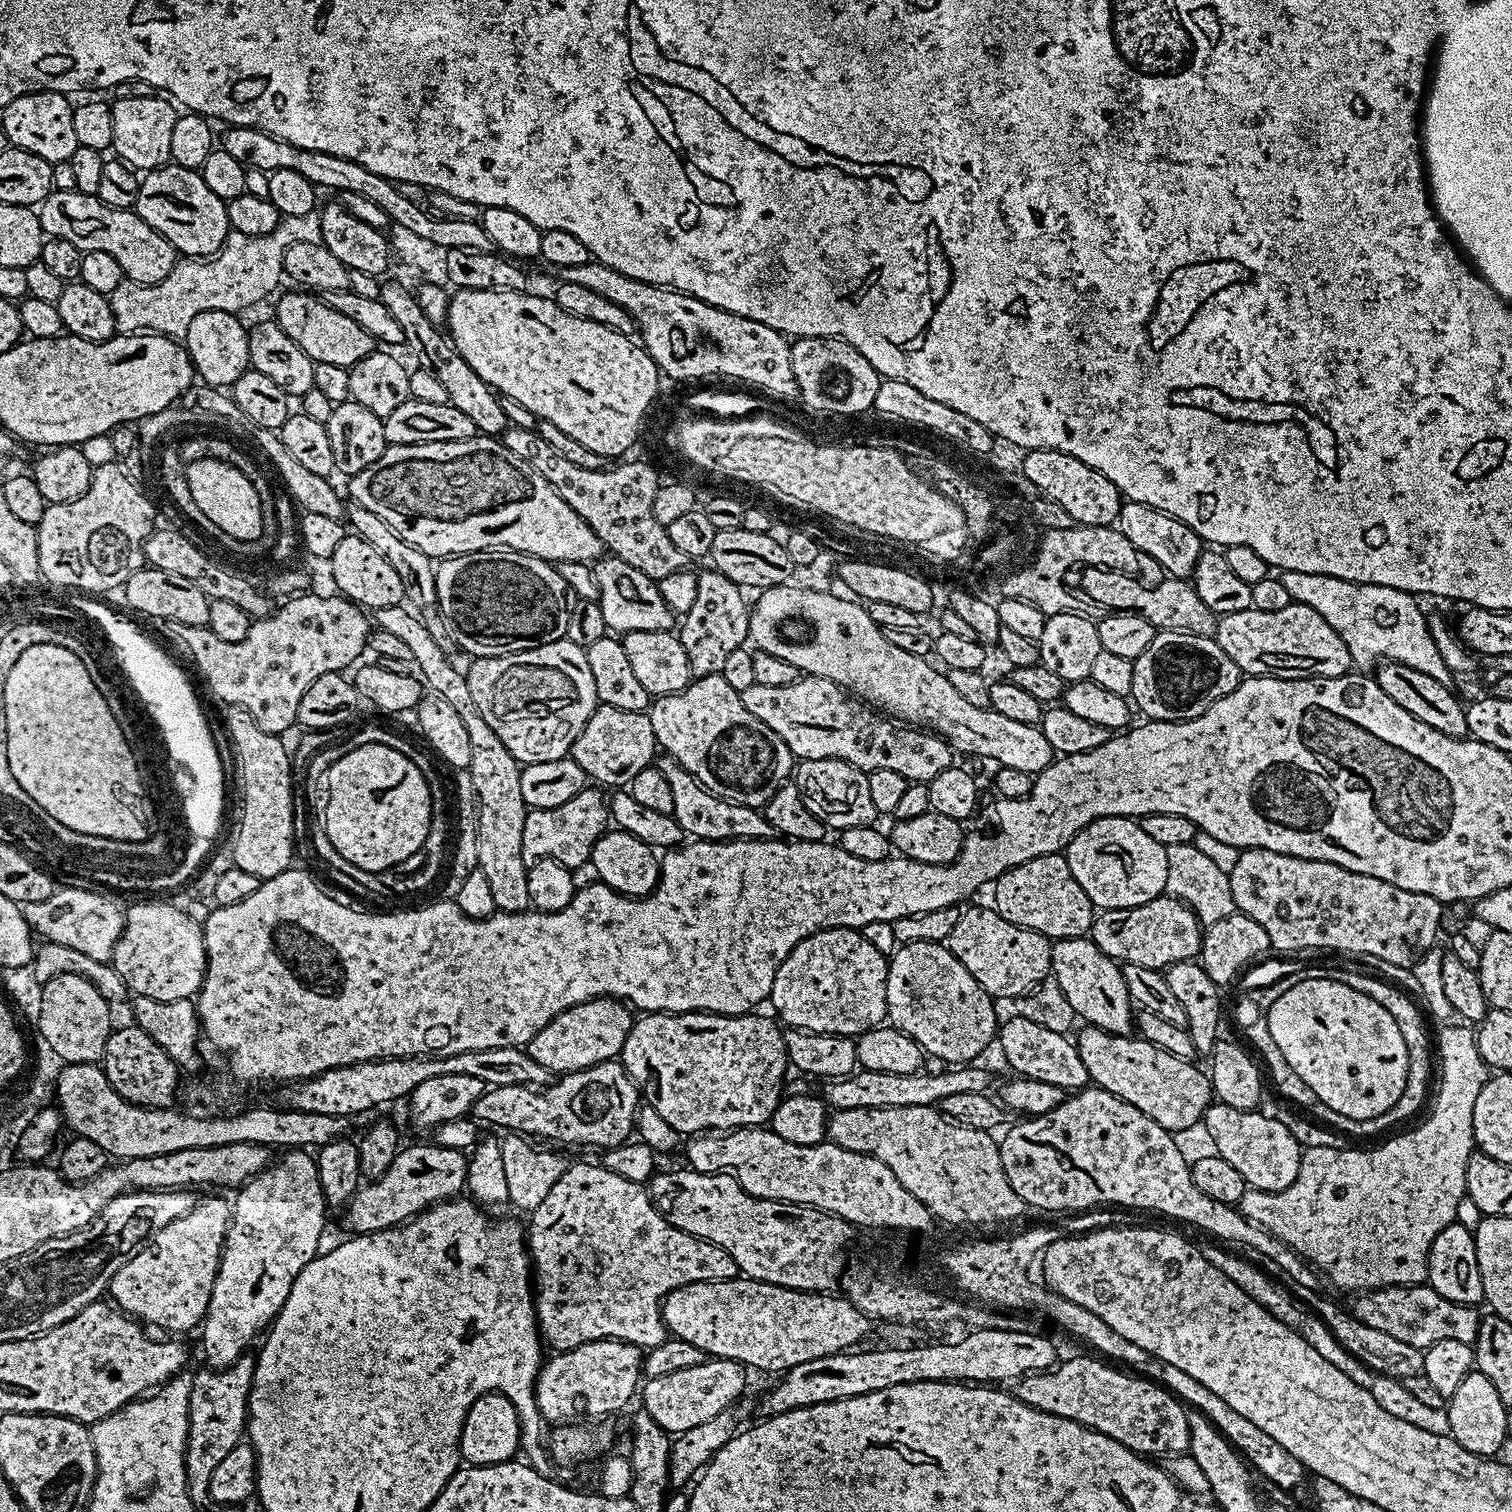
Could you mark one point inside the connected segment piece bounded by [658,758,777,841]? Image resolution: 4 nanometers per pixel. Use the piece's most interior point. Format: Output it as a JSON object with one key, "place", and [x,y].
{"place":[700,815]}

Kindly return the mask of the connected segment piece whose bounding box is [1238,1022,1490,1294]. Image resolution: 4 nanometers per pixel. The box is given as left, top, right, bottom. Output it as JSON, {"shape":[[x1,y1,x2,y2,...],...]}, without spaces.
{"shape":[[1452,1022,1440,1032,1440,1056,1438,1052,1438,1064,1440,1060,1440,1097,1436,1100,1436,1105,1432,1108,1432,1117,1425,1122,1421,1128,1416,1128,1413,1132,1404,1132,1401,1136,1396,1136,1393,1140,1388,1140,1385,1144,1380,1144,1377,1148,1368,1148,1363,1152,1360,1148,1345,1146,1342,1148,1331,1148,1330,1146,1314,1146,1303,1153,1303,1164,1300,1168,1300,1176,1288,1188,1281,1192,1260,1192,1255,1190,1245,1191,1243,1198,1239,1202,1240,1213,1252,1221,1252,1223,1265,1228,1272,1236,1277,1236,1285,1246,1291,1248,1298,1256,1303,1256,1309,1264,1318,1266,1341,1288,1344,1292,1356,1292,1355,1294,1367,1294,1373,1290,1383,1290,1386,1288,1398,1288,1410,1284,1422,1284,1428,1279,1428,1255,1430,1246,1434,1238,1446,1226,1450,1226,1456,1219,1458,1202,1466,1195,1466,1166,1468,1159,1474,1151,1474,1141,1472,1138,1472,1119,1474,1118,1474,1101,1478,1099,1478,1090,1488,1081,1490,1069,1485,1064,1482,1054,1478,1054,1476,1037,1473,1029,1468,1026,1461,1026]]}

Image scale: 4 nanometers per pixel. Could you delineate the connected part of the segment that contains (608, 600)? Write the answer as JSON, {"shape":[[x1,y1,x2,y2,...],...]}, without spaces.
{"shape":[[601,558,595,561,594,575,598,582,598,603,605,629,623,634,634,630,667,632,673,627,674,613,662,598,660,585,653,577,642,574,642,570,615,558]]}

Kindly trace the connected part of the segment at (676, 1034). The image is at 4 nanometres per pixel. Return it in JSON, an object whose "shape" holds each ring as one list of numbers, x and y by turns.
{"shape":[[650,1012,641,1015,633,1023,618,1059,628,1077,642,1086,642,1096,646,1103,654,1106,654,1110,658,1110,658,1114,662,1114,662,1118,666,1118,666,1122,670,1122,676,1132,708,1134,713,1130,764,1126,771,1121,774,1110,780,1105,785,1091,784,1071,789,1071,790,1065,781,1025,771,1015,756,1015]]}

